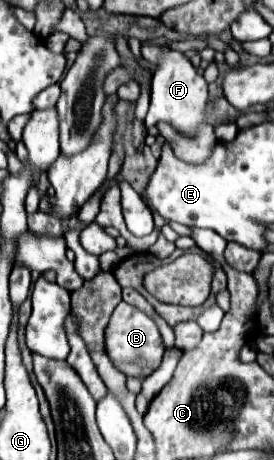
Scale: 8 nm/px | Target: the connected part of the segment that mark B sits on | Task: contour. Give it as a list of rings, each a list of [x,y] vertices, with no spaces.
[[[120,302],[116,310],[112,312],[112,318],[106,328],[106,352],[112,360],[112,364],[124,372],[126,376],[136,376],[136,378],[146,378],[150,376],[162,360],[164,346],[162,346],[162,336],[150,316],[142,312],[140,308],[134,308],[128,302]]]

